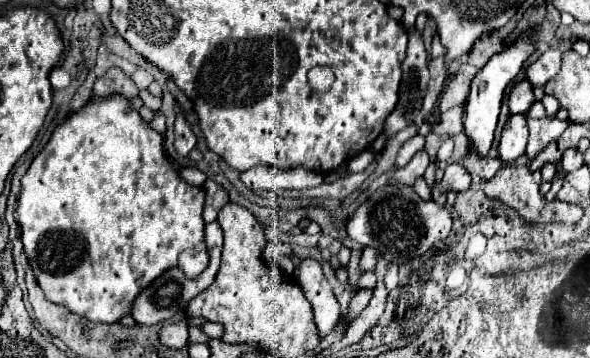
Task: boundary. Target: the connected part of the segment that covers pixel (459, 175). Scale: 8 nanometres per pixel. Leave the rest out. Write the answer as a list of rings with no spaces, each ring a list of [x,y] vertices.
[[[451,163],[451,165],[447,165],[447,169],[445,169],[443,181],[437,183],[435,197],[441,195],[441,193],[447,195],[447,191],[451,191],[451,189],[453,189],[453,191],[465,191],[465,189],[469,189],[469,185],[471,185],[471,175],[469,175],[469,171],[467,171],[461,163]]]

